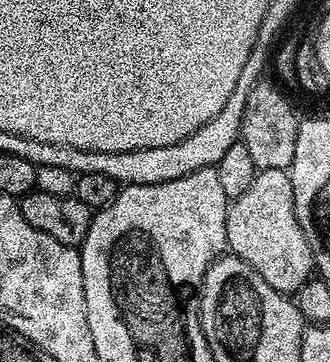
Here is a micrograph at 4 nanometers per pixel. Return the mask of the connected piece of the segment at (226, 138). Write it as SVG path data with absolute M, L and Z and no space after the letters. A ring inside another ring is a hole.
M258 46L251 50L251 54L247 58L247 63L243 65L243 71L239 73L239 82L235 82L235 90L231 90L231 98L227 98L227 106L223 106L223 110L219 110L219 114L215 114L215 118L211 118L211 122L207 122L201 127L200 132L203 133L203 148L195 148L195 134L189 135L187 138L189 144L181 141L181 150L163 150L163 146L151 146L151 150L127 150L119 154L111 154L107 150L102 150L101 160L109 160L109 164L105 164L105 168L97 168L97 174L103 174L106 178L111 178L118 186L134 184L135 186L155 186L159 182L175 182L175 178L183 178L183 174L187 174L185 170L195 166L195 170L203 170L204 168L216 168L219 158L223 158L223 154L227 154L227 149L239 143L241 138L241 127L243 126L243 109L247 107L247 94L251 94L251 90L256 86L258 80L266 75L265 63L267 65L271 60L271 52ZM179 154L181 158L187 158L189 164L179 164Z

